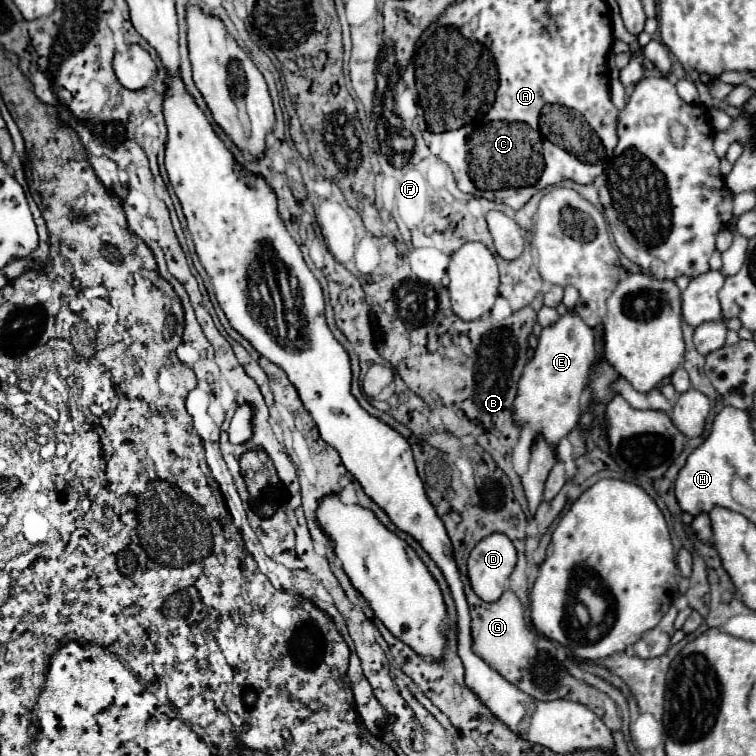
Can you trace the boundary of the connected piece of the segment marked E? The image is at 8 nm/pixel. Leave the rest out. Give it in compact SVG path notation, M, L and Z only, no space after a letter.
M574 311L562 315L556 323L542 329L538 349L522 371L518 397L514 403L516 421L530 423L536 435L544 435L550 445L566 437L580 417L580 399L588 387L590 369L594 363L594 331Z

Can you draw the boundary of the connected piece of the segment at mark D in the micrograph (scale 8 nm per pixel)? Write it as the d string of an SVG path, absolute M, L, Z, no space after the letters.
M488 535L482 539L468 559L468 577L474 593L482 601L496 601L508 585L508 577L516 567L516 549L506 535Z

